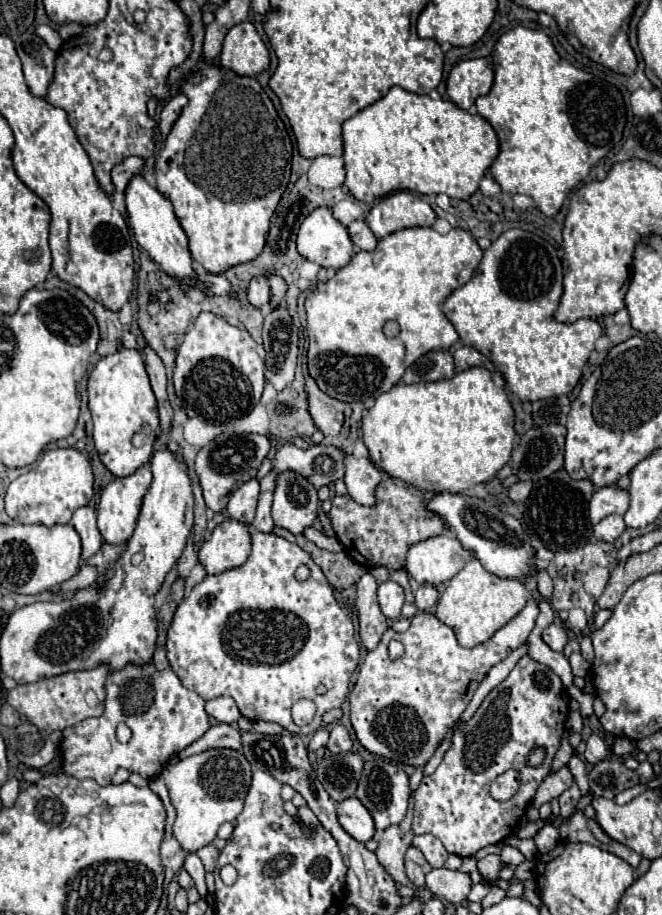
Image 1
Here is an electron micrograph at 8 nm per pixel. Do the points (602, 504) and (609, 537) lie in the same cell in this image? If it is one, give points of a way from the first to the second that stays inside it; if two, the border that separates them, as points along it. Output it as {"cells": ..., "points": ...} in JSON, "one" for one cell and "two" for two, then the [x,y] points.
{"cells":"two","points":[[593,526],[596,526],[600,521],[602,521],[602,519],[604,519],[604,517],[607,517],[608,515],[618,514],[623,516]]}

